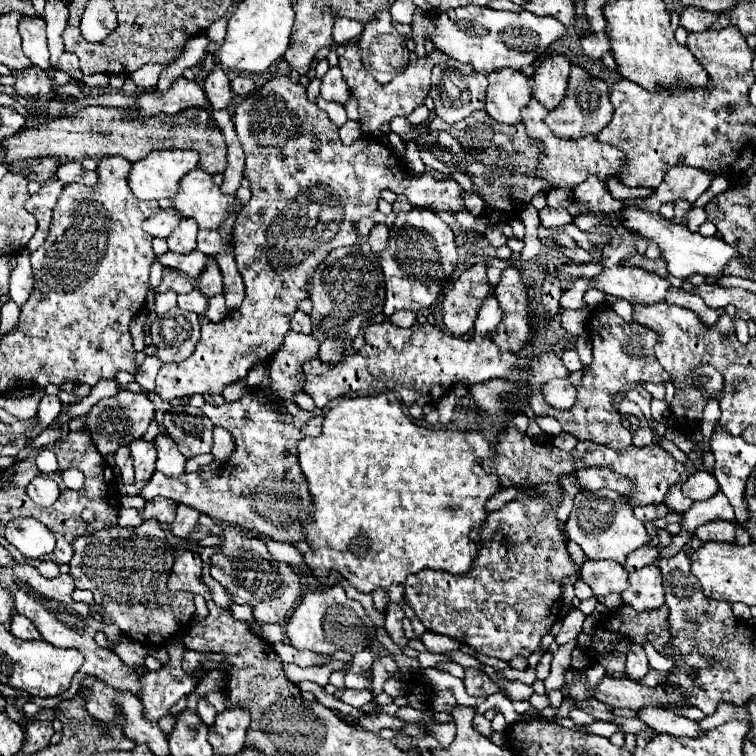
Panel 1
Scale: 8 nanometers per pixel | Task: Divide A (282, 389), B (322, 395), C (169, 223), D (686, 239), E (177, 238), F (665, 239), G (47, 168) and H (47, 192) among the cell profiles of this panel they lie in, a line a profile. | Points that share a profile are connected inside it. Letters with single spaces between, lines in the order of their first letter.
A
B
C
D F
E
G
H

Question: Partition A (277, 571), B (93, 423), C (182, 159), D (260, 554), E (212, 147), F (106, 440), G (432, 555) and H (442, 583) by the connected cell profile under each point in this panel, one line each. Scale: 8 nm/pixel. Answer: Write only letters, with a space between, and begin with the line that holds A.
A D
B F
C
E
G
H

